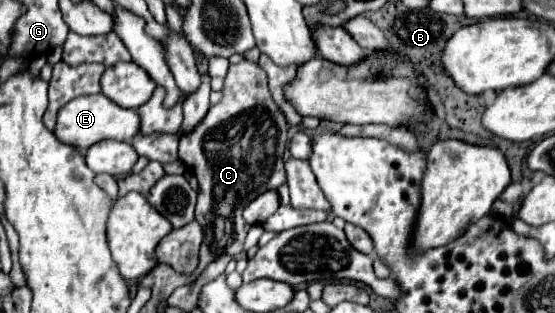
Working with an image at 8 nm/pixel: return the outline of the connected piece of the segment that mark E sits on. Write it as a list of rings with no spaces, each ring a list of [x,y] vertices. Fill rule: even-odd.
[[[92,94],[92,96],[78,96],[70,104],[62,106],[62,110],[58,110],[54,136],[62,144],[70,144],[80,150],[88,150],[92,144],[96,144],[100,140],[108,140],[108,138],[130,142],[134,138],[134,134],[138,132],[138,128],[140,128],[140,118],[134,110],[116,106],[104,94]]]

